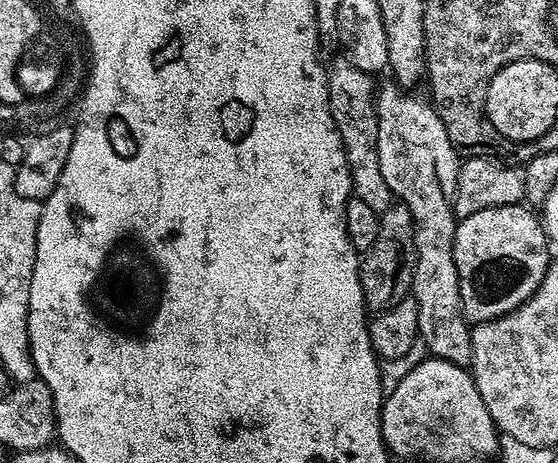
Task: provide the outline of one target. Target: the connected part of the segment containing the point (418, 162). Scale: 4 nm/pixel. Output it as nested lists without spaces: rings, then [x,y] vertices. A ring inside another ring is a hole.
[[[388,82],[376,89],[375,99],[377,101],[377,125],[379,126],[379,134],[377,135],[377,149],[379,150],[379,171],[383,173],[383,178],[387,178],[387,186],[393,191],[394,197],[400,203],[407,206],[407,210],[411,210],[411,218],[413,219],[413,237],[415,238],[415,250],[417,251],[417,261],[415,262],[415,270],[413,271],[413,287],[411,289],[411,298],[417,303],[419,310],[419,330],[421,331],[420,340],[426,344],[428,355],[430,357],[446,360],[452,364],[462,366],[469,364],[471,358],[471,324],[466,320],[465,313],[461,311],[461,295],[459,294],[459,274],[455,270],[455,258],[453,257],[453,243],[455,242],[455,234],[457,233],[458,219],[453,214],[453,202],[457,194],[457,170],[459,167],[458,149],[454,148],[451,138],[447,138],[447,126],[443,126],[443,118],[439,118],[437,109],[433,107],[428,99],[425,100],[421,96],[416,96],[416,91],[406,90],[396,82]]]

